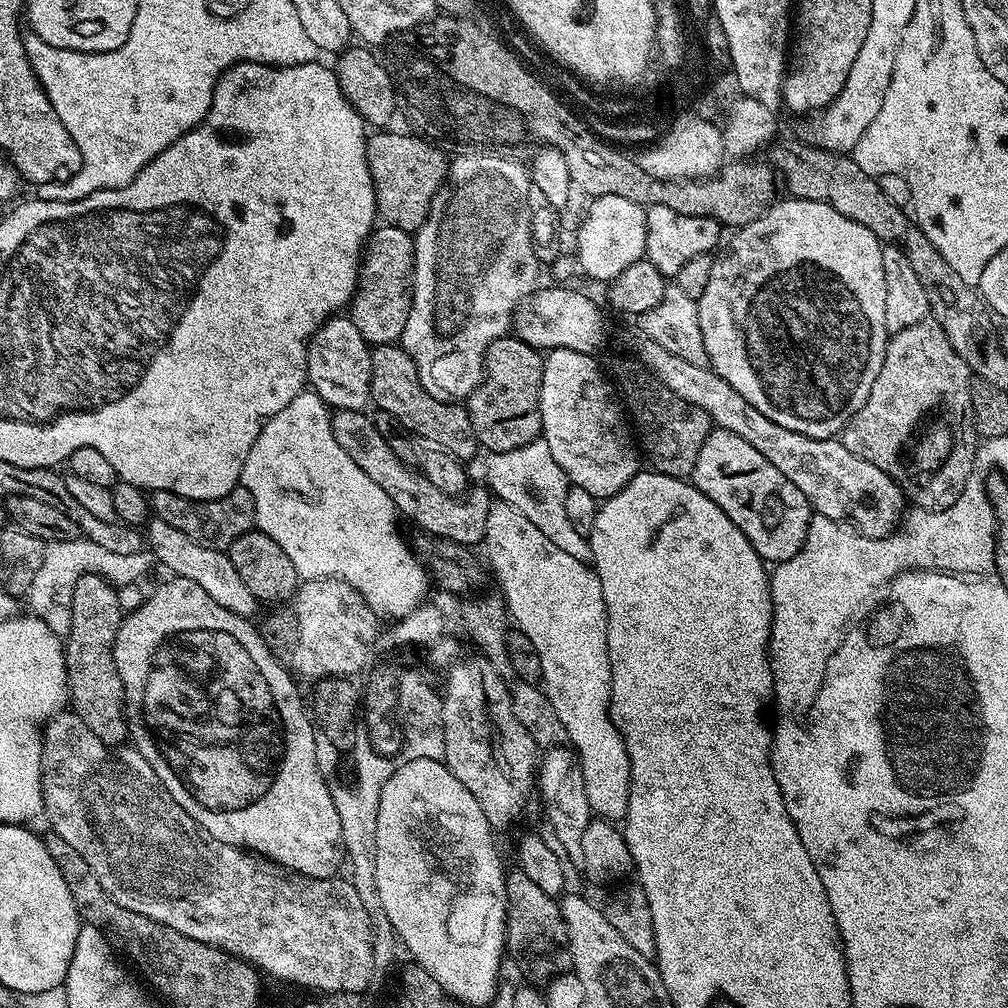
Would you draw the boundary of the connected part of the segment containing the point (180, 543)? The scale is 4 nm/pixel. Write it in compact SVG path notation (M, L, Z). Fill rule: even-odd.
M152 518L147 521L146 544L150 549L155 563L164 568L169 568L173 577L181 576L190 582L198 582L218 606L226 606L234 614L245 618L255 617L258 601L254 594L246 587L246 582L242 582L242 577L238 575L238 570L234 570L234 562L230 562L227 551L213 548L208 544L202 544L199 540L193 540L181 530L176 530L174 526L166 522Z

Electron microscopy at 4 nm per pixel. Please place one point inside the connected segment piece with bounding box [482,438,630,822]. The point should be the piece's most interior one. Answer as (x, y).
(554, 598)

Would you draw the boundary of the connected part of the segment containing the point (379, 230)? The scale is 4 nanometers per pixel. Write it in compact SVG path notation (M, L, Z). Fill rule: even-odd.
M377 227L365 243L358 287L350 305L350 318L369 346L397 343L406 330L406 318L410 318L412 305L412 273L415 271L413 237L397 228Z

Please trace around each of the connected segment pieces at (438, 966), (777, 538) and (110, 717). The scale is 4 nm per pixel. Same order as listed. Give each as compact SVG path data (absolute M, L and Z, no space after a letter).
M408 758L405 764L397 763L386 778L386 786L382 786L382 798L378 798L378 830L376 831L376 845L378 846L378 866L376 867L376 889L382 897L382 907L386 909L386 918L390 918L390 926L394 926L399 943L408 947L408 952L413 961L423 966L428 973L442 986L446 995L453 1000L464 1004L491 1005L492 999L496 997L498 981L500 976L500 959L506 956L504 946L504 935L506 934L506 886L504 877L506 868L500 865L500 852L496 849L496 840L492 823L482 814L482 806L478 806L478 798L454 778L452 771L443 760L432 761L430 758Z
M713 427L702 450L698 450L690 483L702 490L702 494L706 494L706 498L710 498L710 502L714 502L714 506L718 506L722 514L726 514L726 518L746 534L761 560L789 560L804 545L814 515L806 494L802 494L802 490L798 490L782 470L777 470L774 462L766 462L766 458L762 458L746 438Z
M86 574L78 578L72 591L72 621L64 645L64 661L68 667L68 695L75 712L97 738L109 746L120 746L129 739L128 717L124 714L124 687L114 662L114 646L125 609L120 609L121 593L109 580Z

